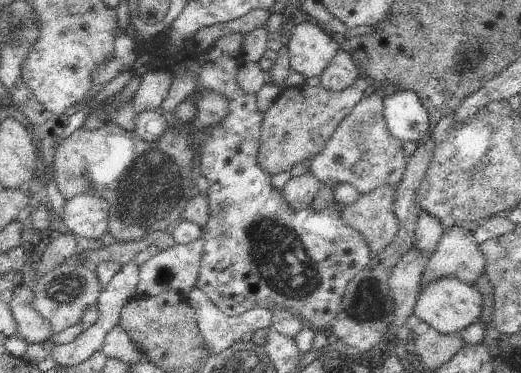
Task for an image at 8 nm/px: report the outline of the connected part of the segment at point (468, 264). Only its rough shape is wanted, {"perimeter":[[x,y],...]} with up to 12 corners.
{"perimeter":[[457,224],[441,237],[422,288],[443,277],[475,286],[486,256],[474,231]]}

